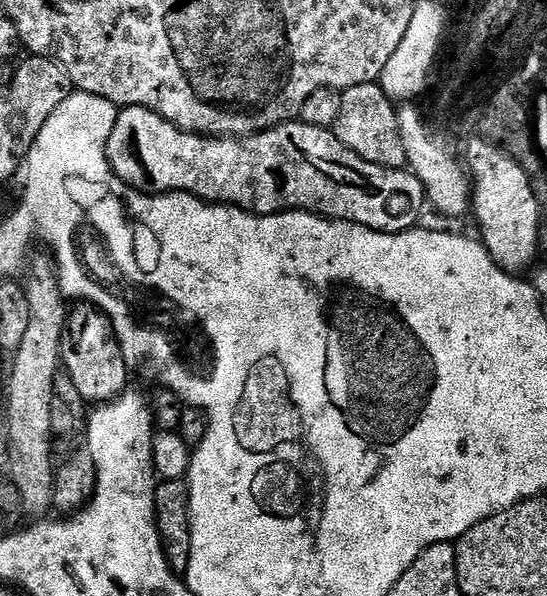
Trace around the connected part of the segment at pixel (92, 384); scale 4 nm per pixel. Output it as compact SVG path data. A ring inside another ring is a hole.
M76 304L68 312L63 328L63 342L59 348L61 365L87 403L114 401L129 387L127 361L121 355L119 340L115 338L106 316L94 305Z

